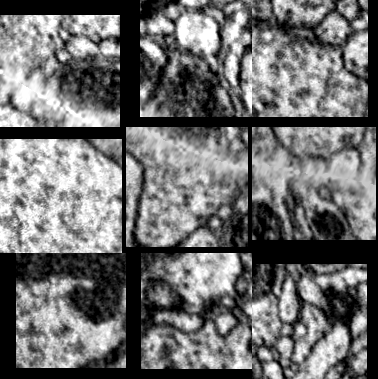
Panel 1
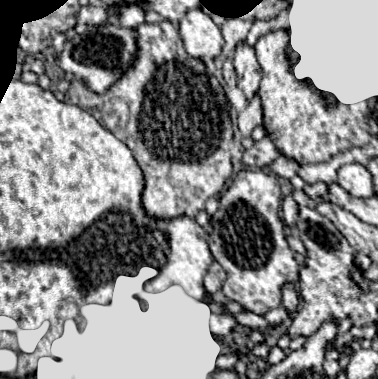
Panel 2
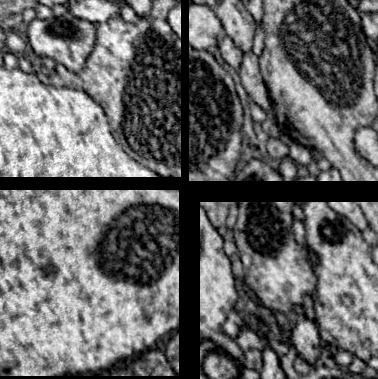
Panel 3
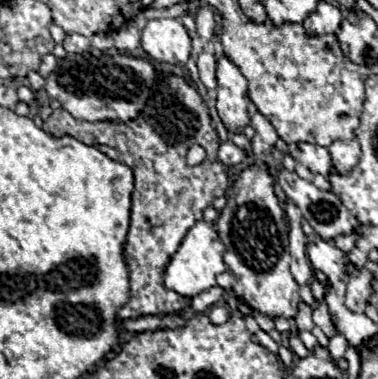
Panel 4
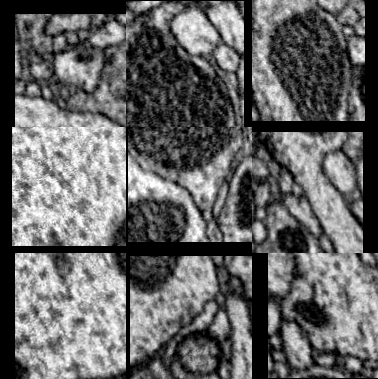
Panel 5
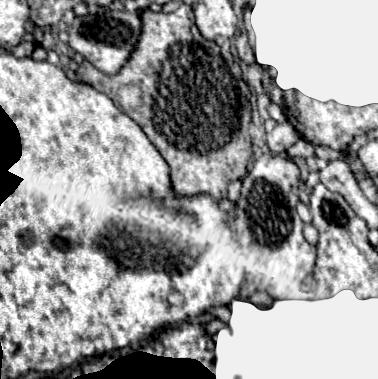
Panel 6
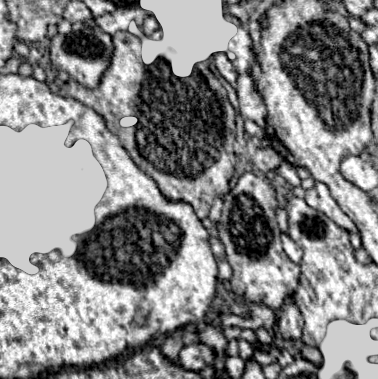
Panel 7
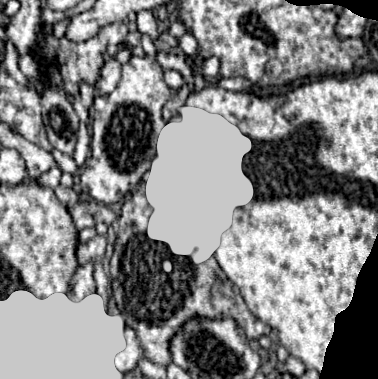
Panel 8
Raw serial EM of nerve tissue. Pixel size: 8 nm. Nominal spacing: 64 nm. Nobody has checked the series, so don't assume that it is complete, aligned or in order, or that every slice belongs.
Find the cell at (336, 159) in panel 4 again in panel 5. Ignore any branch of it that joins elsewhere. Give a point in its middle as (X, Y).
(338, 168)

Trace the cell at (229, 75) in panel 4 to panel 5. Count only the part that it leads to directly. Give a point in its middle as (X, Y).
(226, 16)

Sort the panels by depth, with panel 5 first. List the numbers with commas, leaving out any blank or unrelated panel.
5, 3, 7, 6, 2, 8, 1, 4

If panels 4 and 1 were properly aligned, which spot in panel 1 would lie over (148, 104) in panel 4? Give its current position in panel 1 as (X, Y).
(169, 97)

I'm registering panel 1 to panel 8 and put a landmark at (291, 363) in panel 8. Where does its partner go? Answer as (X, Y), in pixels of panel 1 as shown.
(26, 101)

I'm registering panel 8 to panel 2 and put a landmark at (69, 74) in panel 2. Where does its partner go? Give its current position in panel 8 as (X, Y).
(255, 353)

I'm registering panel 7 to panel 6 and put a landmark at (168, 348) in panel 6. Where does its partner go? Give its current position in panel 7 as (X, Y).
(130, 365)

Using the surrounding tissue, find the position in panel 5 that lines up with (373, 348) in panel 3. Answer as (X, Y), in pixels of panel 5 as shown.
(367, 350)

